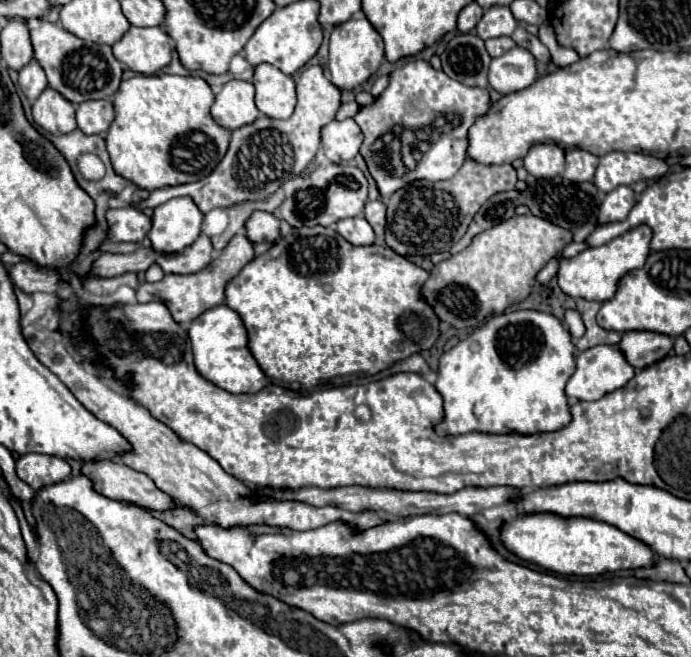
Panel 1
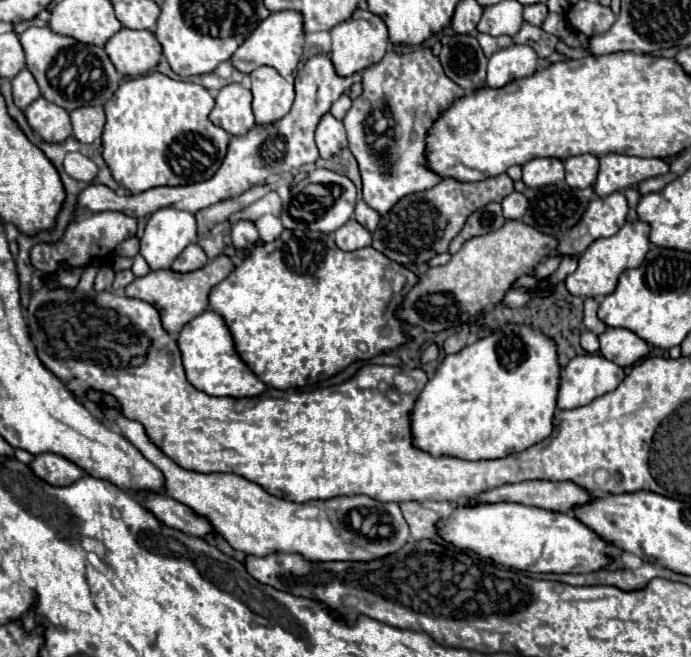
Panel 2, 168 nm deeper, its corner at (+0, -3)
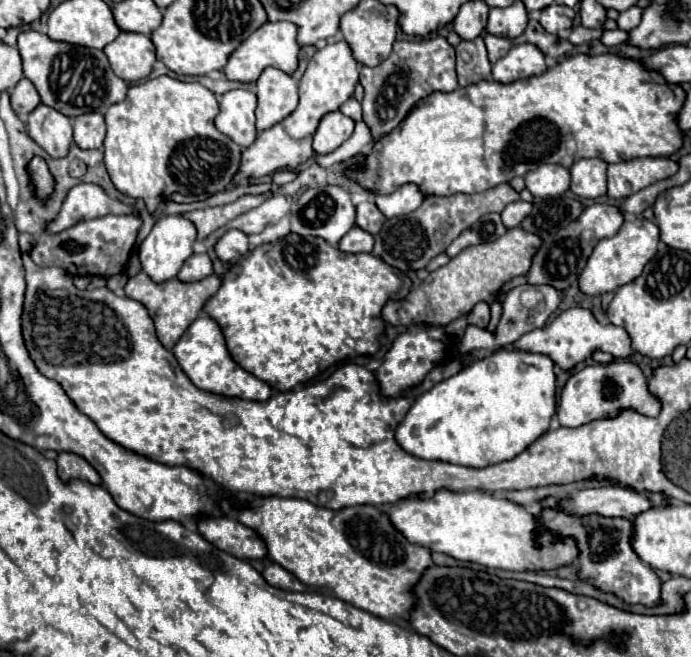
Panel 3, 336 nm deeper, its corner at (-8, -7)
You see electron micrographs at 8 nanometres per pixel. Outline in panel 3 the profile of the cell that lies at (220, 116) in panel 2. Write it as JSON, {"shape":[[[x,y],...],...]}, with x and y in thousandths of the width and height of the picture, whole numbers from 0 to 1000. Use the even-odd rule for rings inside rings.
{"shape":[[[339,135],[321,145],[318,172],[310,181],[310,190],[318,202],[333,209],[347,224],[359,224],[370,212],[368,190],[370,145],[356,135]]]}

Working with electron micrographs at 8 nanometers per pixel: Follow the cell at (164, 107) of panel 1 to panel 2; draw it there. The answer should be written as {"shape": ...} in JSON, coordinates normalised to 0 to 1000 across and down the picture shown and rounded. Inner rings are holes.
{"shape":[[[229,108],[182,120],[151,160],[153,193],[148,202],[151,245],[168,279],[188,294],[205,294],[232,282],[269,282],[304,272],[324,236],[333,205],[301,181],[310,148],[298,132],[275,123],[252,123]]]}

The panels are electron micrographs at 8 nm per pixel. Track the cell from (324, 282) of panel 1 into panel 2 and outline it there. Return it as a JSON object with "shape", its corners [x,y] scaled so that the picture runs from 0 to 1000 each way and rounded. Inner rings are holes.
{"shape":[[[411,352],[397,370],[388,373],[373,373],[350,403],[344,403],[321,431],[315,431],[307,443],[304,443],[304,467],[307,473],[313,473],[315,479],[324,482],[336,513],[339,513],[339,525],[344,540],[350,543],[350,549],[388,586],[399,589],[399,592],[420,592],[420,589],[440,589],[446,583],[446,577],[454,577],[460,571],[472,571],[472,574],[483,574],[486,568],[498,565],[504,556],[515,553],[515,549],[535,549],[538,543],[556,537],[556,534],[567,534],[576,531],[582,525],[588,525],[593,516],[593,495],[588,489],[582,489],[576,482],[576,473],[582,470],[585,461],[585,446],[590,446],[599,434],[605,431],[605,422],[588,409],[585,403],[567,400],[559,388],[553,388],[550,382],[544,382],[541,376],[530,376],[530,379],[518,379],[509,385],[501,385],[495,379],[486,376],[483,364],[472,355],[463,352]]]}

